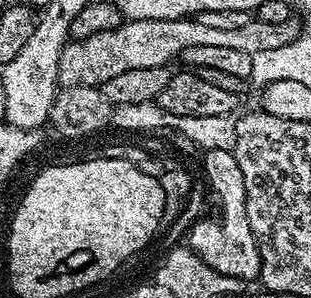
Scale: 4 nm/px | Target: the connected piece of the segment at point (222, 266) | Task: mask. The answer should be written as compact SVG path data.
M212 149L201 157L206 179L210 182L211 189L218 191L218 199L222 202L222 220L200 220L190 231L188 246L205 263L212 265L216 273L228 273L228 277L247 281L257 280L262 273L262 258L252 229L249 228L248 212L245 208L244 176L240 173L234 152Z

